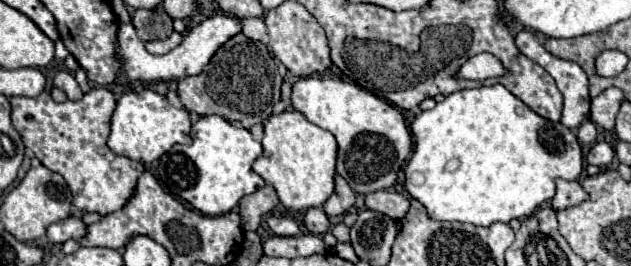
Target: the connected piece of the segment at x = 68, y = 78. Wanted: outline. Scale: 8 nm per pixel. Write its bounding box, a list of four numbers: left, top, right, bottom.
[54,72,82,101]

